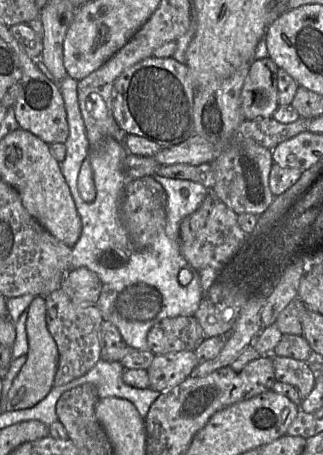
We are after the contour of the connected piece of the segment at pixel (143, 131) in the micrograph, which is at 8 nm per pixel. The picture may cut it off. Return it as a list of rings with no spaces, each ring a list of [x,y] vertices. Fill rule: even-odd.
[[[149,57],[126,69],[114,82],[114,119],[127,134],[144,137],[162,148],[182,143],[194,134],[196,87],[189,68],[173,57]]]

